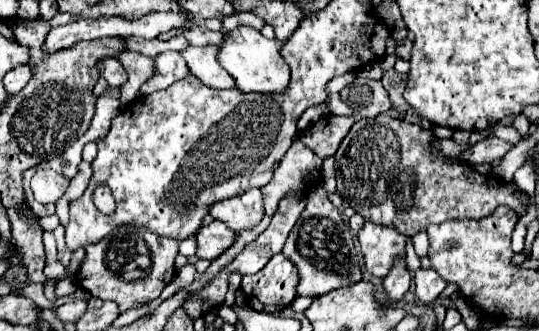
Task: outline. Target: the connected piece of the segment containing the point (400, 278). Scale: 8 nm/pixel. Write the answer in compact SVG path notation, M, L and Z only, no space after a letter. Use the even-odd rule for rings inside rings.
M398 257L398 261L394 261L394 269L390 269L390 273L386 275L386 279L382 281L384 283L384 291L386 291L386 297L388 297L388 305L392 303L398 303L404 293L408 291L410 287L410 273L406 269L406 263L404 263L404 257Z

